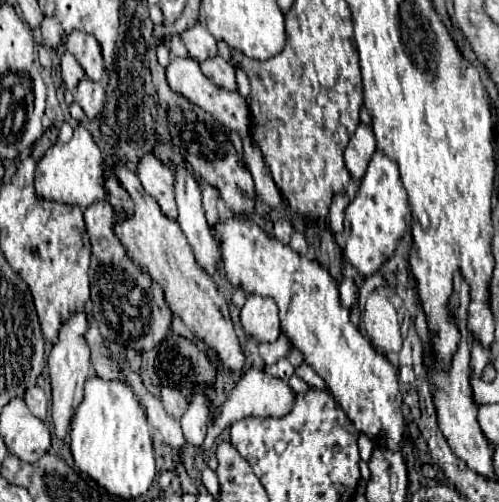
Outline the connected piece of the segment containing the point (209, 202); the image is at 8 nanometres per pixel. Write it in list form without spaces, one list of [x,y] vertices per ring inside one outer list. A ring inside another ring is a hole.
[[[205,185],[205,189],[203,189],[203,207],[205,207],[205,213],[207,213],[207,223],[211,223],[211,225],[215,225],[217,217],[219,217],[217,201],[219,201],[217,187]]]

